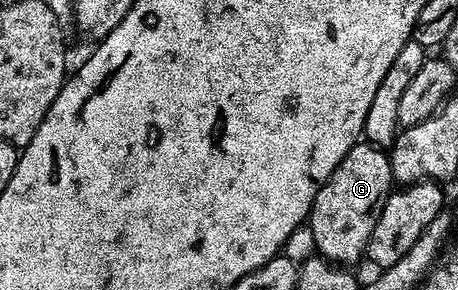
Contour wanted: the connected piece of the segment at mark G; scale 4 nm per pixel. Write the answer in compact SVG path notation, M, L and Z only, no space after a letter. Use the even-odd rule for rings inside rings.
M358 143L334 167L330 179L318 191L318 195L312 204L312 211L308 215L307 226L314 235L316 253L324 260L333 262L341 267L352 267L359 257L367 254L370 235L374 232L374 223L378 223L378 215L382 215L382 207L386 199L394 192L394 182L392 180L392 168L388 153L379 145Z

